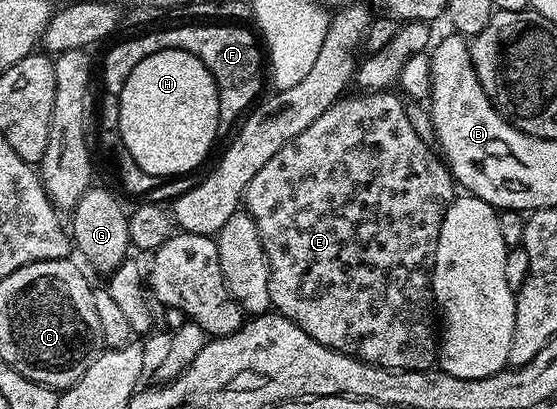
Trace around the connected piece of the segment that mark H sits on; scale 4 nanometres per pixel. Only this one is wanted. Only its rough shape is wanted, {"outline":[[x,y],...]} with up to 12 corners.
{"outline":[[139,62],[118,133],[159,178],[200,167],[220,129],[208,66]]}

